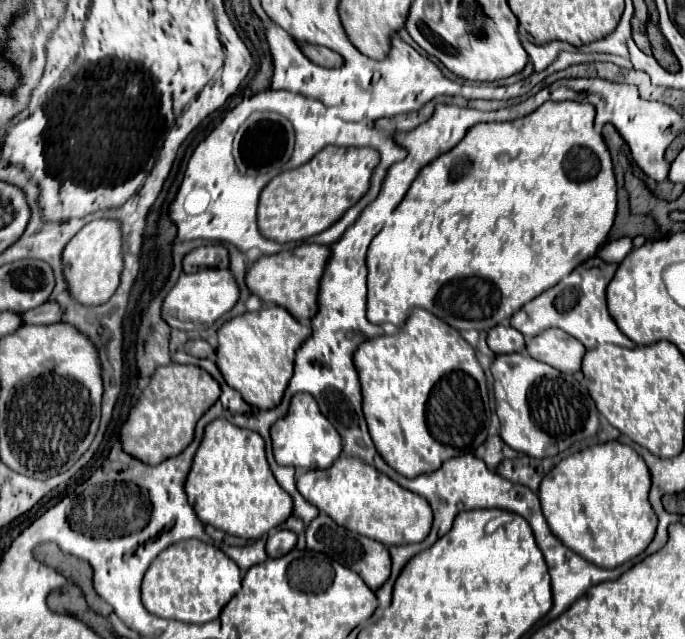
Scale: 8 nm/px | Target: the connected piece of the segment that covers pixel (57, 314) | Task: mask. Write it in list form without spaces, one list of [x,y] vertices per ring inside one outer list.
[[[48,301],[48,303],[44,303],[44,305],[40,305],[40,307],[32,309],[32,311],[26,311],[26,313],[22,315],[22,319],[24,319],[24,323],[26,323],[26,325],[28,325],[28,323],[36,323],[36,325],[50,325],[50,323],[60,321],[60,317],[62,317],[62,315],[64,315],[62,307],[60,307],[56,301]]]

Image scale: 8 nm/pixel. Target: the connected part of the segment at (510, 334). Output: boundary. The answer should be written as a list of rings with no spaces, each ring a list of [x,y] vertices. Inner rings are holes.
[[[494,327],[488,331],[488,347],[494,353],[524,353],[524,335],[512,327]]]

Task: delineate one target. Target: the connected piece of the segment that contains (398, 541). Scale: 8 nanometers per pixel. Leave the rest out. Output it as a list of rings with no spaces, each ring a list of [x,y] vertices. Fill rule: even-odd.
[[[340,457],[332,469],[302,473],[296,481],[296,487],[308,503],[336,519],[336,523],[352,531],[360,531],[360,535],[368,535],[386,547],[420,543],[432,529],[434,515],[430,503],[424,497],[400,487],[396,481],[376,471],[376,467],[356,457]]]

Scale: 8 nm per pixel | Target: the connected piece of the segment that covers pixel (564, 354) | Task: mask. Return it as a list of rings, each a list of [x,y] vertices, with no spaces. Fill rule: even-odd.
[[[546,329],[528,341],[528,353],[560,371],[576,373],[582,369],[586,347],[562,329]]]

